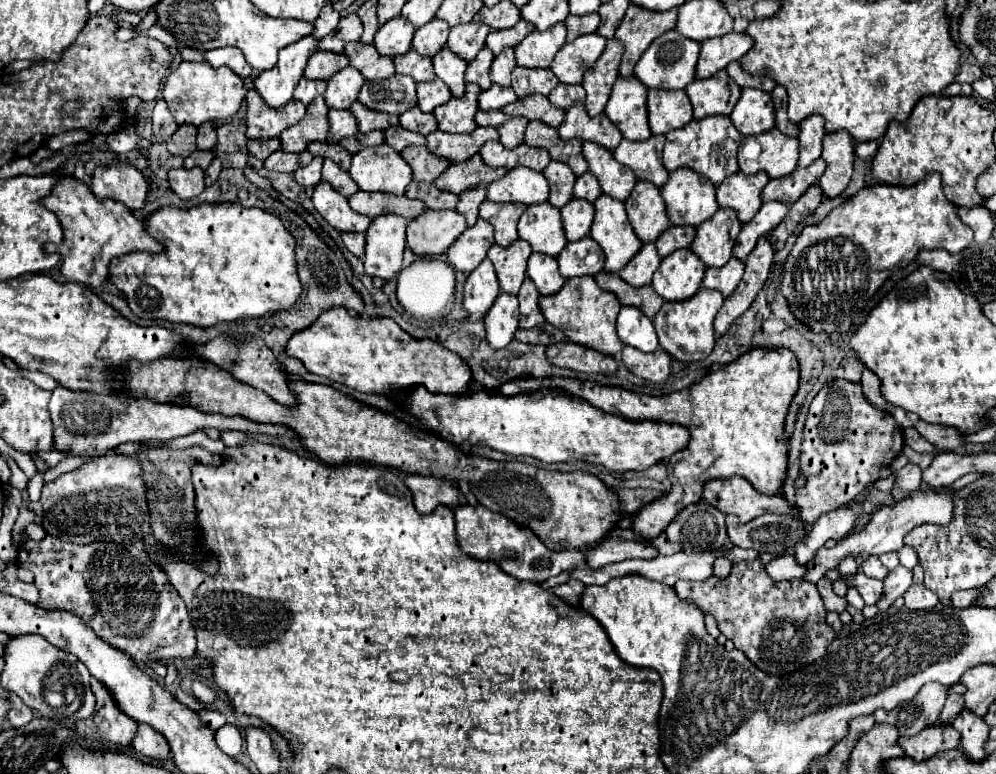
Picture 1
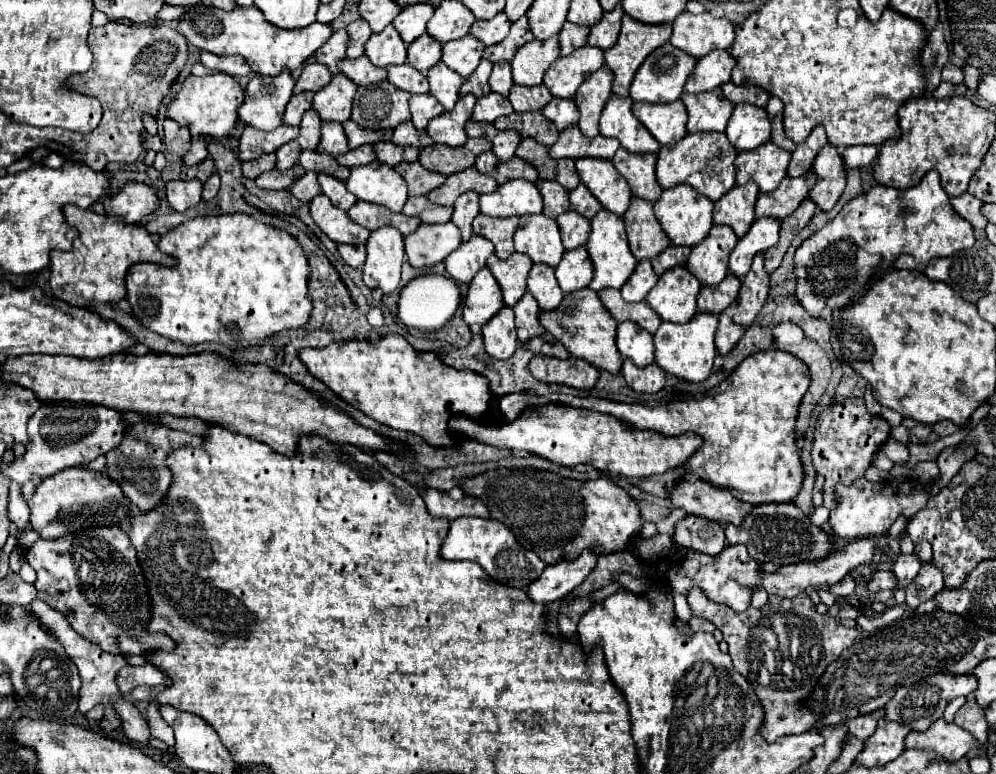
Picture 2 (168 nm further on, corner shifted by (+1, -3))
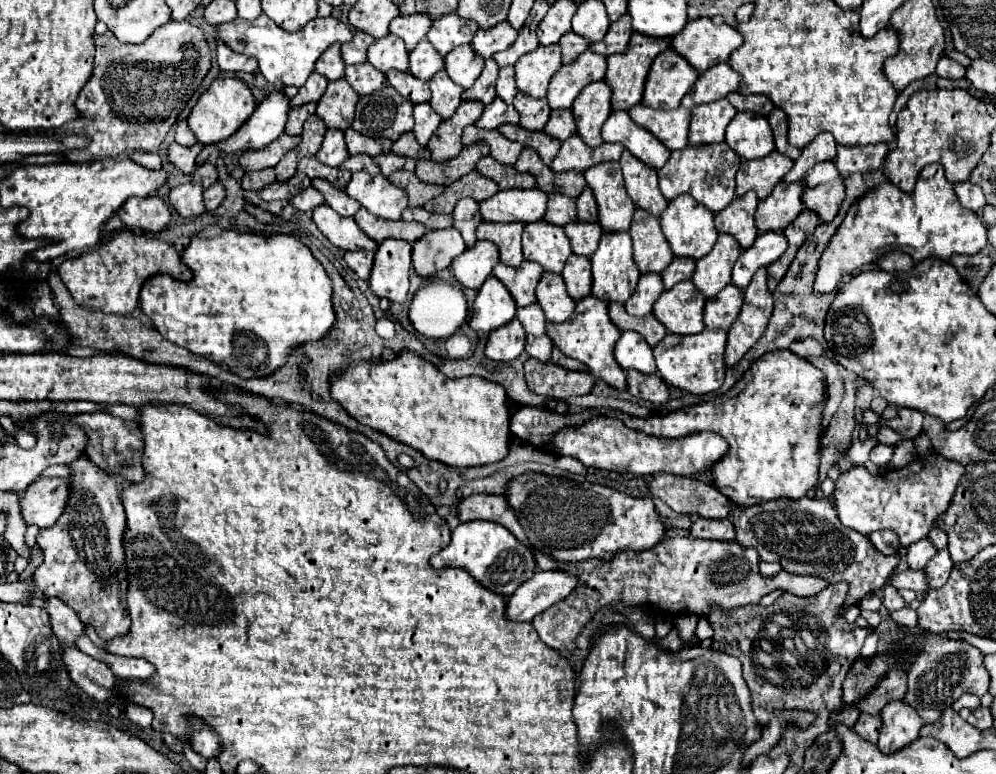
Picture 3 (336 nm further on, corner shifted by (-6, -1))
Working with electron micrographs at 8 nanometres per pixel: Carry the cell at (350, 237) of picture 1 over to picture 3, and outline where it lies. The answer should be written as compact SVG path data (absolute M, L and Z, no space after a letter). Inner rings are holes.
M361 250L359 252L345 252L345 262L361 280L369 280L373 256L375 256L375 252L361 252Z

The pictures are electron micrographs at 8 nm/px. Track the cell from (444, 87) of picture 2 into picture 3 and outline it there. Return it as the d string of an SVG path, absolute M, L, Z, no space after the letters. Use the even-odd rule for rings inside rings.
M445 70L437 72L431 80L429 80L429 88L431 88L431 100L429 104L433 106L433 110L443 118L451 118L455 114L455 110L461 104L461 94L463 90L445 74Z

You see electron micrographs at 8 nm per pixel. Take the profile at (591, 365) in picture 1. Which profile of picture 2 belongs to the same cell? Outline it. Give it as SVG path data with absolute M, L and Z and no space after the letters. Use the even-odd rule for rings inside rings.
M534 356L530 360L530 372L542 382L568 384L574 388L592 388L600 378L600 370L596 366L574 356L566 360L552 356Z

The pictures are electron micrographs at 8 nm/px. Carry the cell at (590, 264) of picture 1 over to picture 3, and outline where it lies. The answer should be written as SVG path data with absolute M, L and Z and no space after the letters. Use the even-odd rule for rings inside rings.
M571 254L567 258L567 264L561 272L565 284L567 284L567 294L577 302L583 300L591 294L591 262L589 258L577 258Z

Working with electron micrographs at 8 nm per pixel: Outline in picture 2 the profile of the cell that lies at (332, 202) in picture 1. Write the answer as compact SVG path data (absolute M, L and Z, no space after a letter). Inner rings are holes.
M318 194L310 202L310 214L314 222L320 226L320 230L336 244L364 244L368 240L370 230L350 220L350 216L344 210L330 204L328 196L324 194Z

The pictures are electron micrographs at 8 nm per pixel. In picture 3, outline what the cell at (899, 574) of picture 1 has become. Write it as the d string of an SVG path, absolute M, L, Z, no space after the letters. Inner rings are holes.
M927 538L911 544L911 546L909 546L909 554L907 554L907 564L909 564L909 568L911 568L911 570L921 570L921 568L925 568L925 564L935 556L935 552L937 552L937 548L935 548Z

